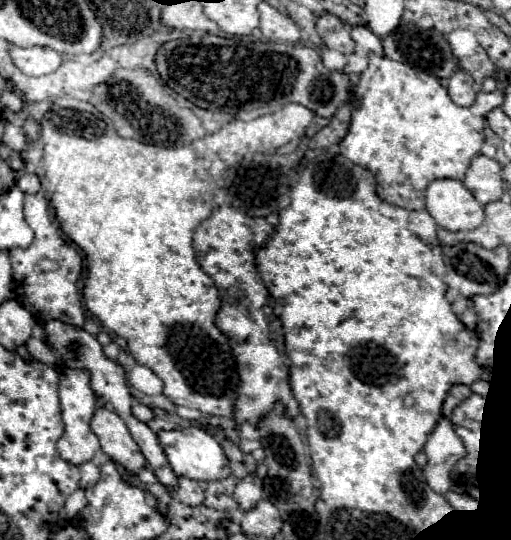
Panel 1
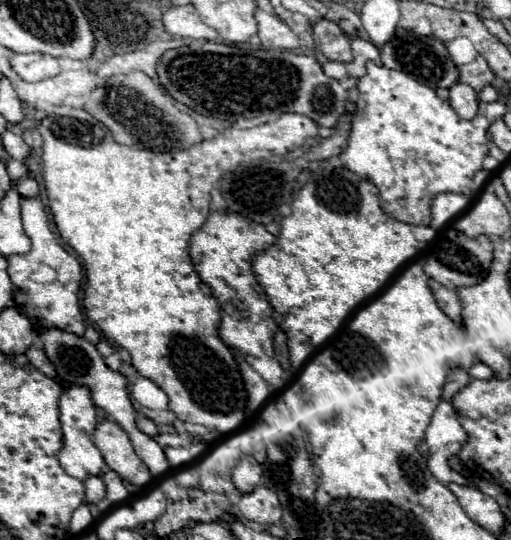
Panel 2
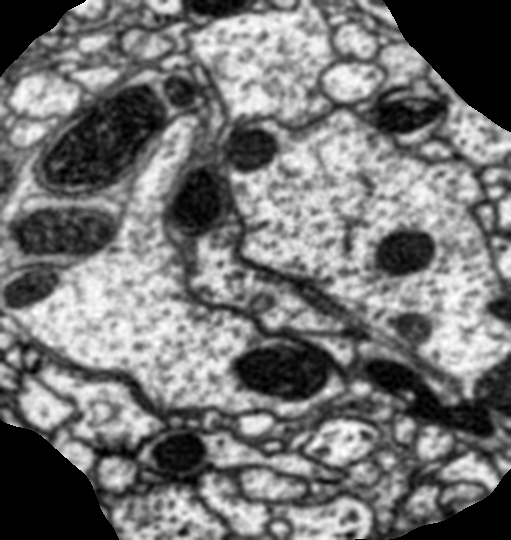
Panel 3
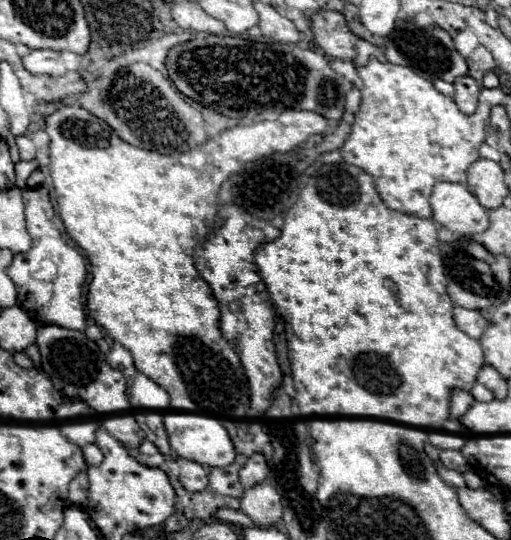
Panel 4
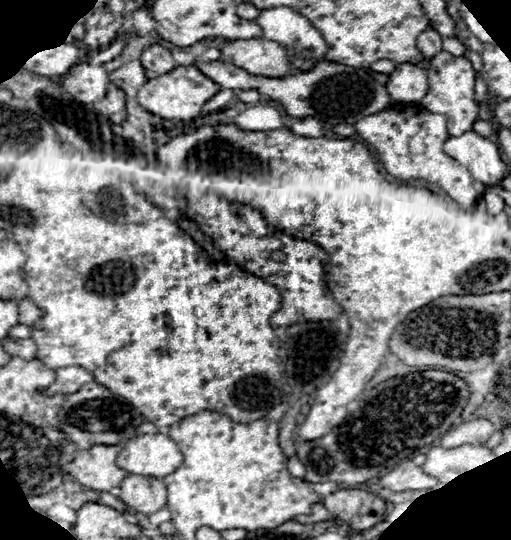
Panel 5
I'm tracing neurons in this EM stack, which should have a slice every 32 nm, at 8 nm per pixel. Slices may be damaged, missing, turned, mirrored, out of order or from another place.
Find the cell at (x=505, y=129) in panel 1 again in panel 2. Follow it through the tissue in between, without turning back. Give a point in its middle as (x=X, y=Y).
(x=506, y=141)

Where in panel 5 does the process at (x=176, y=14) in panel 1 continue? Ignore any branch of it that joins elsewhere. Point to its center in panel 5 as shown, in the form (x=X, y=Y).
(x=479, y=431)

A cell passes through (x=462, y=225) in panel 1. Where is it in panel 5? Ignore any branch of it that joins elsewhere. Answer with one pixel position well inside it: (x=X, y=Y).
(x=157, y=455)

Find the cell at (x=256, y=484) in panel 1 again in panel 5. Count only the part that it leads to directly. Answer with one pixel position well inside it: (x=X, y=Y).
(x=113, y=103)

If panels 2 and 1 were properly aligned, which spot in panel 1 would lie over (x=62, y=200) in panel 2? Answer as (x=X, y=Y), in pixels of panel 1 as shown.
(x=65, y=193)

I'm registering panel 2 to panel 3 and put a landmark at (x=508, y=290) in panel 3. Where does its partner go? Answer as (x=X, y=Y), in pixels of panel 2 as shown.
(x=422, y=450)

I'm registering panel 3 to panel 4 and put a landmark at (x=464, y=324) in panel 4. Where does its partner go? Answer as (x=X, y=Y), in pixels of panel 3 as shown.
(x=434, y=154)

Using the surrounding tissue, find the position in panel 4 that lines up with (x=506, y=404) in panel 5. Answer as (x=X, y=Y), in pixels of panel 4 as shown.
(x=151, y=17)

